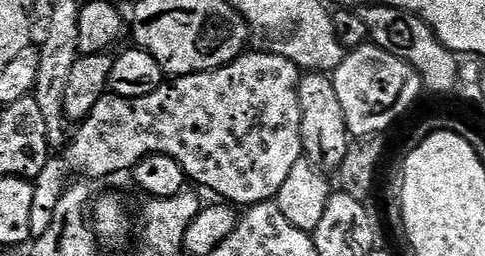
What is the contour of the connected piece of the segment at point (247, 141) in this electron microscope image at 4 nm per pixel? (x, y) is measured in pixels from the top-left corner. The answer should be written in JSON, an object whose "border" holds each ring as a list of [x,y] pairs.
{"border":[[[254,50],[244,51],[232,64],[226,64],[224,68],[215,68],[211,72],[198,72],[197,74],[189,74],[188,76],[177,76],[168,79],[157,90],[153,90],[153,94],[145,94],[141,98],[121,98],[120,96],[106,95],[101,97],[97,102],[97,106],[93,106],[93,110],[89,110],[89,114],[78,125],[79,128],[75,132],[75,141],[71,144],[71,149],[64,154],[63,160],[48,159],[45,170],[41,170],[41,174],[33,181],[33,211],[29,214],[29,230],[32,237],[38,238],[41,234],[45,234],[45,230],[49,226],[49,222],[53,218],[53,210],[57,210],[57,202],[61,198],[63,189],[67,187],[71,176],[74,172],[84,172],[87,176],[111,176],[114,172],[123,172],[134,169],[135,165],[146,156],[168,156],[173,158],[183,168],[183,175],[188,181],[196,180],[203,188],[208,188],[211,192],[216,192],[216,197],[222,198],[224,201],[230,202],[232,205],[250,206],[252,204],[265,204],[274,201],[275,195],[281,190],[285,178],[289,178],[289,170],[293,170],[293,166],[297,166],[299,160],[304,159],[303,139],[301,138],[301,108],[297,102],[297,86],[299,85],[299,77],[301,69],[295,65],[287,57],[283,57],[279,53],[269,51]]]}

